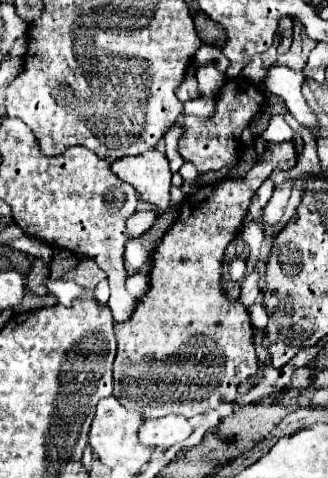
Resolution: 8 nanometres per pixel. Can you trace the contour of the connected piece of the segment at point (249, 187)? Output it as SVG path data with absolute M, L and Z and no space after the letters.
M291 141L267 143L267 149L257 155L257 161L245 177L225 179L221 183L203 185L193 195L187 195L179 207L179 217L173 227L167 229L151 255L149 289L137 301L131 319L115 323L117 357L113 363L113 397L127 405L127 409L139 411L145 419L171 415L179 411L201 413L215 409L221 403L235 401L237 387L245 379L253 377L259 369L259 359L253 345L253 327L247 309L239 299L231 299L221 281L223 253L227 245L237 237L243 227L251 197L277 167L291 169L295 165L295 147Z

